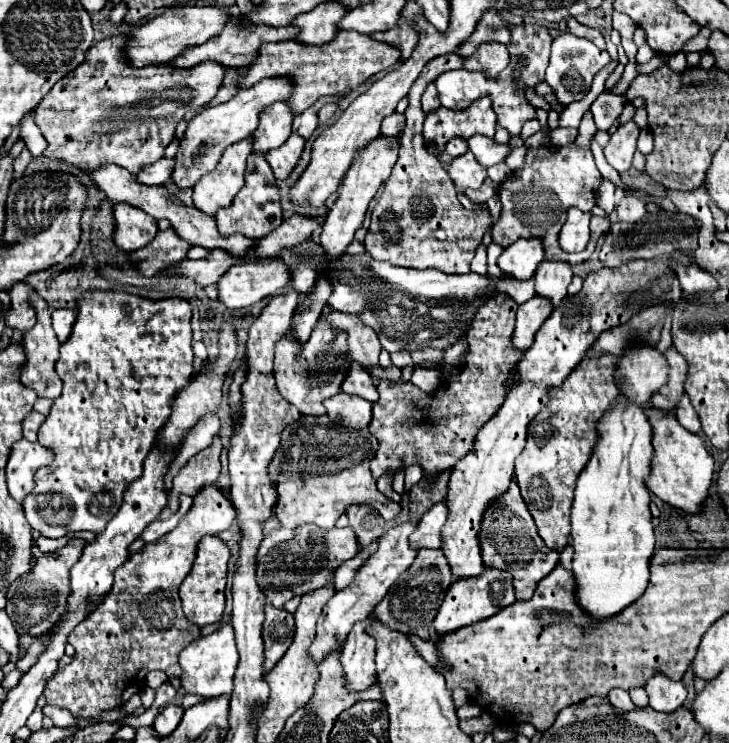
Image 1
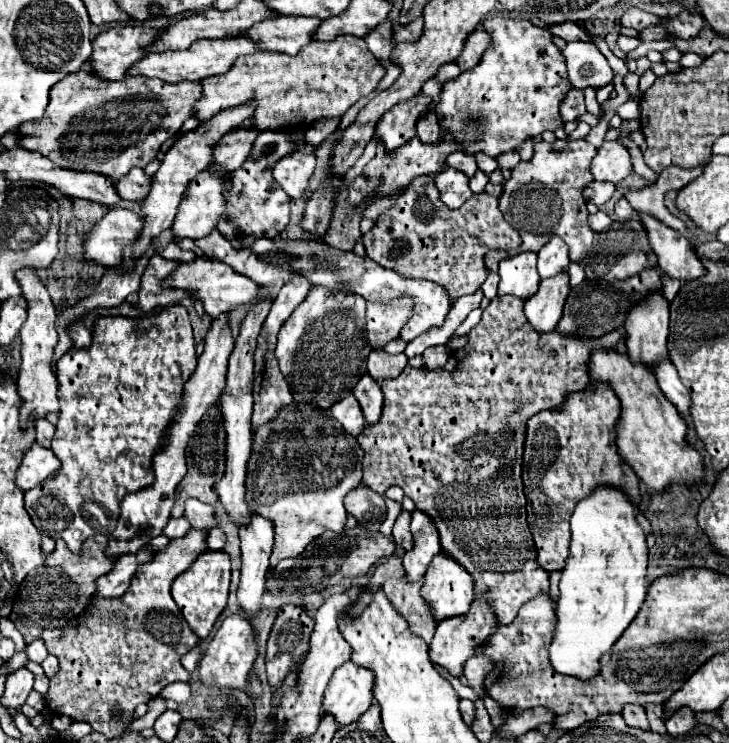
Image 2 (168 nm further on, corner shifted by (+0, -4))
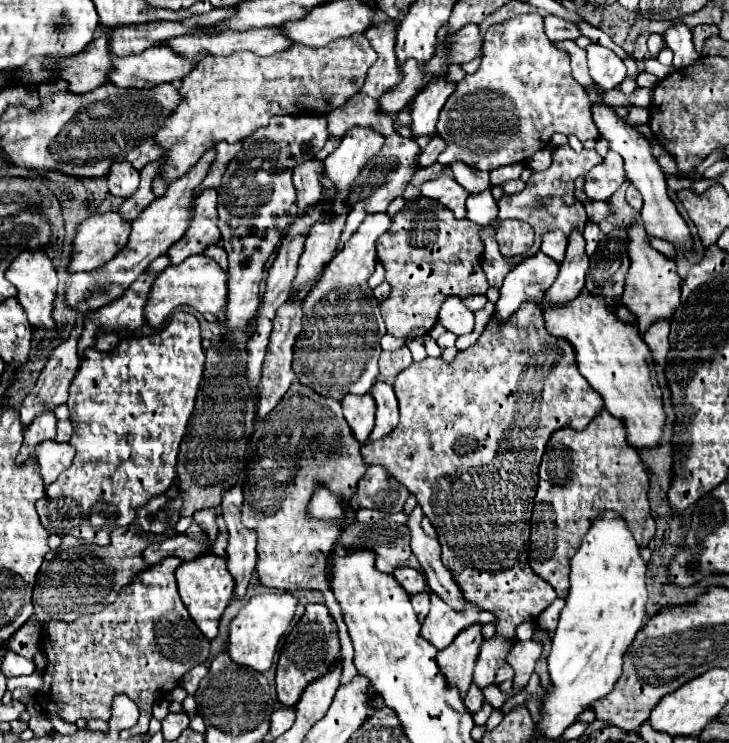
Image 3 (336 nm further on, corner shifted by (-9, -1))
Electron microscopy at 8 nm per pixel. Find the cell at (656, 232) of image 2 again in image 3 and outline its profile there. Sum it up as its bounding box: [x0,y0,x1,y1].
[588,86,694,248]

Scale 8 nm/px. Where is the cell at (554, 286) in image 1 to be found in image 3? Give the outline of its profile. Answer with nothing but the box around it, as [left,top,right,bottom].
[542,230,568,262]

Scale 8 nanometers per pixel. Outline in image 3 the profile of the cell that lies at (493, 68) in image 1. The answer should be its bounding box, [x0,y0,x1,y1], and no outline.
[448,24,484,64]

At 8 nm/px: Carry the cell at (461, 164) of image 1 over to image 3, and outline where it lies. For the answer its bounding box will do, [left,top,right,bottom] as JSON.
[422,174,468,218]

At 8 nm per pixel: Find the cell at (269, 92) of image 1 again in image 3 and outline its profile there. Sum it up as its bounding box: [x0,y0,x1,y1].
[66,146,216,312]

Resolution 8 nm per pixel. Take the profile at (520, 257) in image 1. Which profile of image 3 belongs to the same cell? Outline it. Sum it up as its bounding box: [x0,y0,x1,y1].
[496,252,558,318]

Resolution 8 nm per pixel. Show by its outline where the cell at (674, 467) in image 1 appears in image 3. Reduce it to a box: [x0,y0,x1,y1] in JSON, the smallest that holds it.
[542,290,666,450]

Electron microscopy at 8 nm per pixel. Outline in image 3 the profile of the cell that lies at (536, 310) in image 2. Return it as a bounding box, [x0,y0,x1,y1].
[540,230,588,306]

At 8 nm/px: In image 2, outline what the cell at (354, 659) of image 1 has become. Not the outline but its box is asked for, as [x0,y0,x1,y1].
[321,661,373,725]

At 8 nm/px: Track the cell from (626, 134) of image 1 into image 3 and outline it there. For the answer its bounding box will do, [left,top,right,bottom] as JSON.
[584,152,626,200]

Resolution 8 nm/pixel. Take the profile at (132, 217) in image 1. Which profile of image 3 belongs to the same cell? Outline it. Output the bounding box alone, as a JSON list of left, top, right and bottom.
[70,212,130,272]

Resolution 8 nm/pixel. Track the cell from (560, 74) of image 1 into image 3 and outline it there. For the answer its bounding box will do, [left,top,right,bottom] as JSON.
[586,44,626,90]

